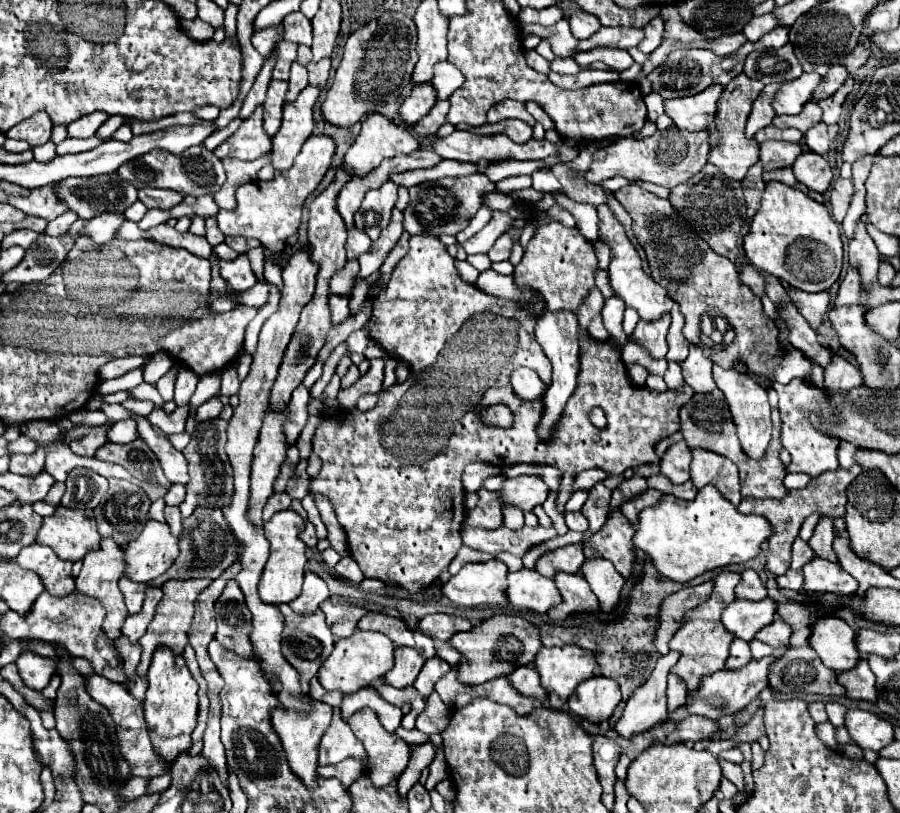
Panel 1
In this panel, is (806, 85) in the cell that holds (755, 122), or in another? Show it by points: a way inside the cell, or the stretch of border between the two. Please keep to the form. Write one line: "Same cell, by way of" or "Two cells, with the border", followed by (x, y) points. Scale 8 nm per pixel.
Two cells, with the border (776, 116), (776, 112), (773, 108), (773, 102), (775, 96), (777, 95), (778, 89), (780, 89), (781, 87), (781, 84)

